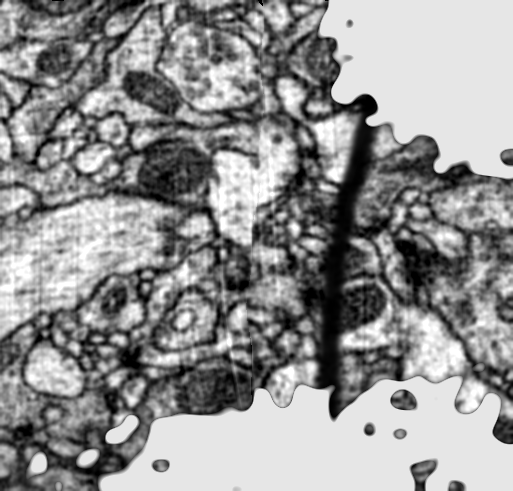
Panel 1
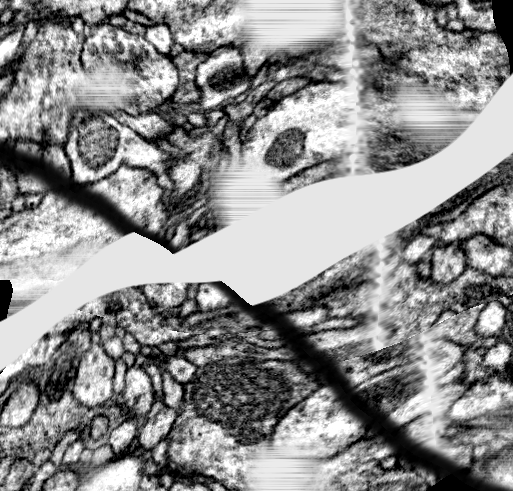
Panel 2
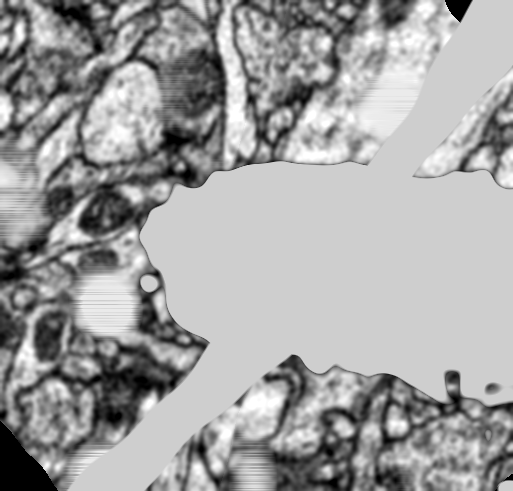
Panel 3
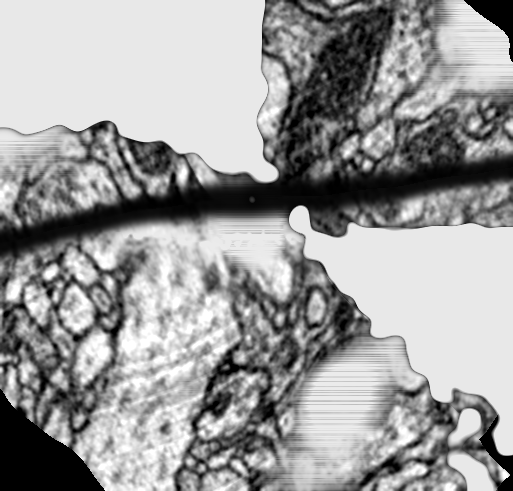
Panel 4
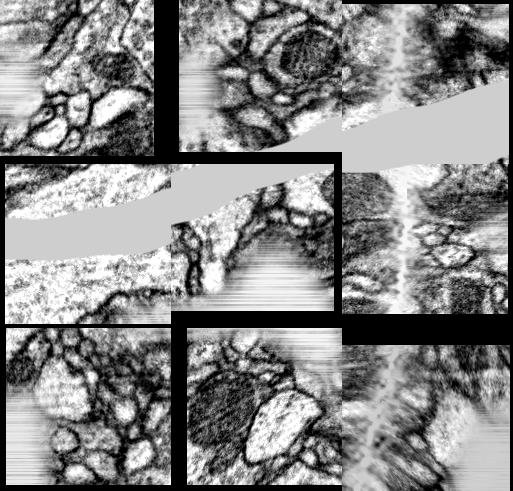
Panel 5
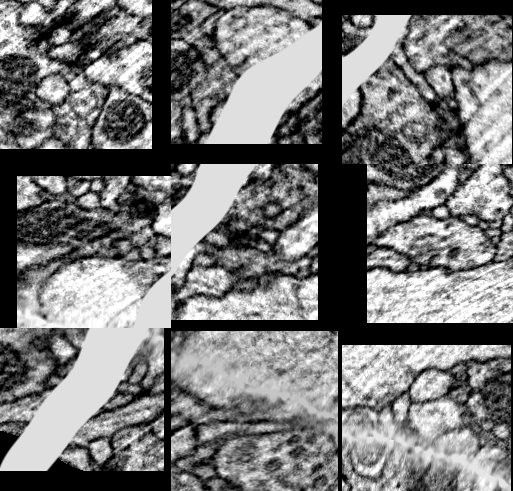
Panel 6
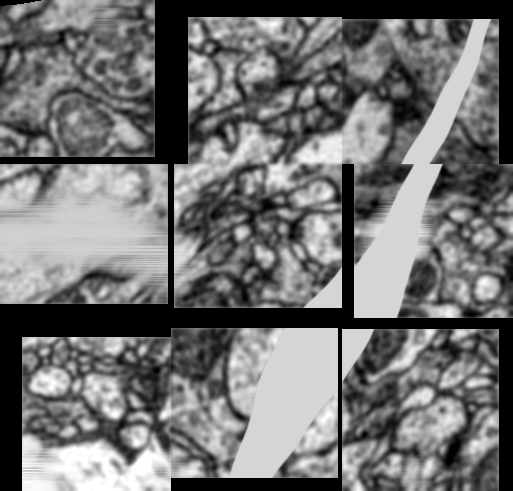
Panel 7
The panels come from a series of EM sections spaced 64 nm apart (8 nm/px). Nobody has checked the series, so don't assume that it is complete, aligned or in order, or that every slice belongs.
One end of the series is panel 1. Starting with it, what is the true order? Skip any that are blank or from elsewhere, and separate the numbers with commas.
1, 5, 4, 2, 7, 6, 3

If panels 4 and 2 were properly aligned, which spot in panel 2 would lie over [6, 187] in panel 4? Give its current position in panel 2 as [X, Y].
[96, 4]

